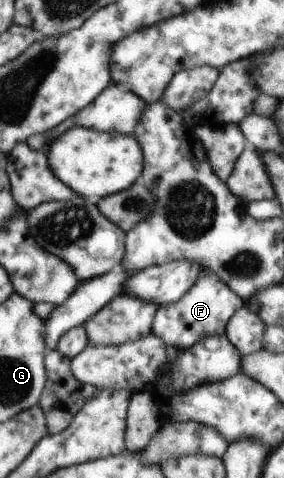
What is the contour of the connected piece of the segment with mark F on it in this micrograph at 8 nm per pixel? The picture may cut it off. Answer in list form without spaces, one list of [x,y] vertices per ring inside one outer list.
[[[202,270],[190,289],[176,302],[158,307],[152,326],[156,334],[170,348],[190,349],[204,336],[224,336],[228,320],[245,303],[214,272]]]

